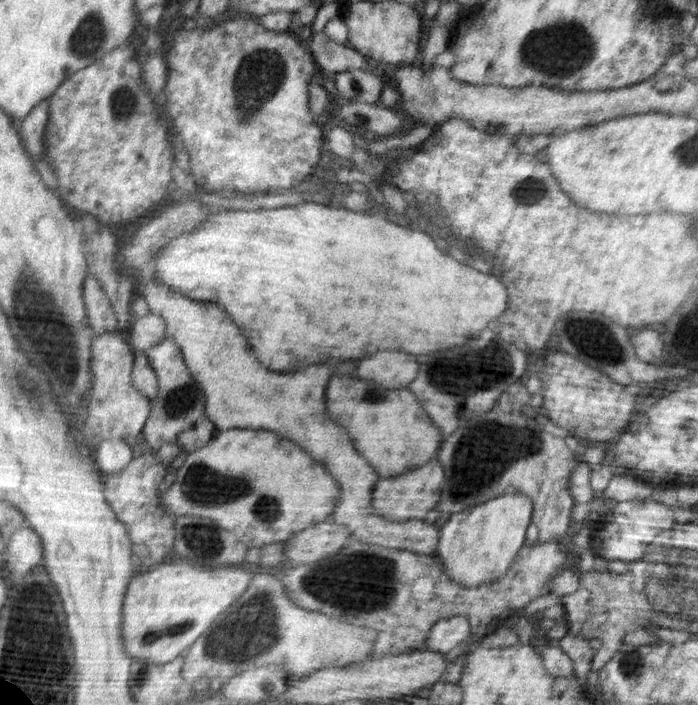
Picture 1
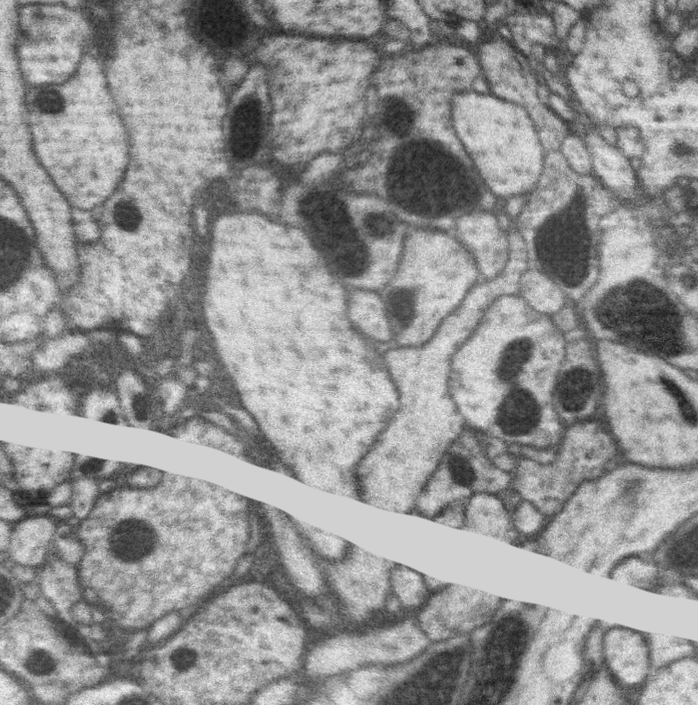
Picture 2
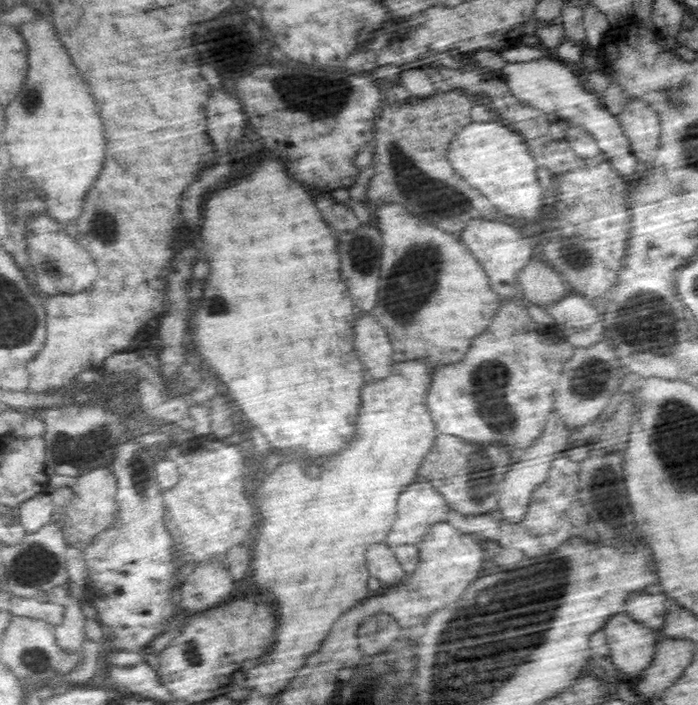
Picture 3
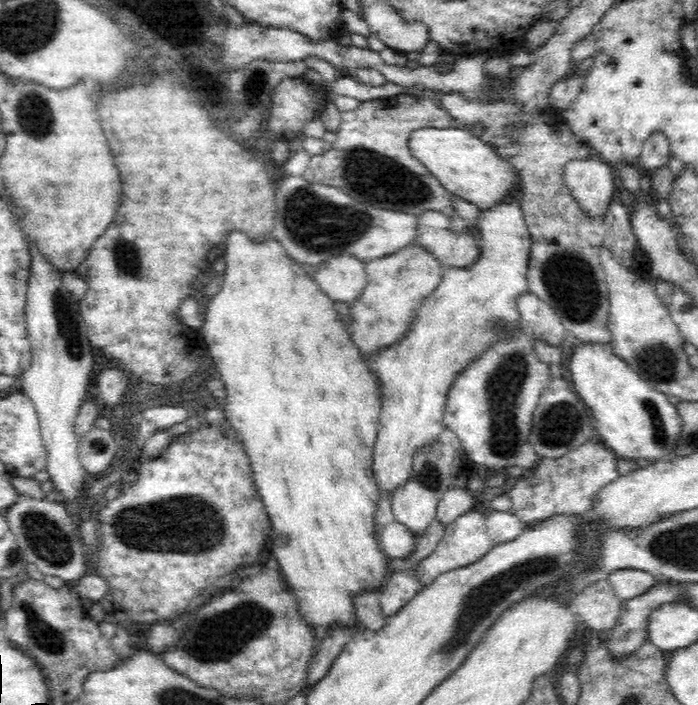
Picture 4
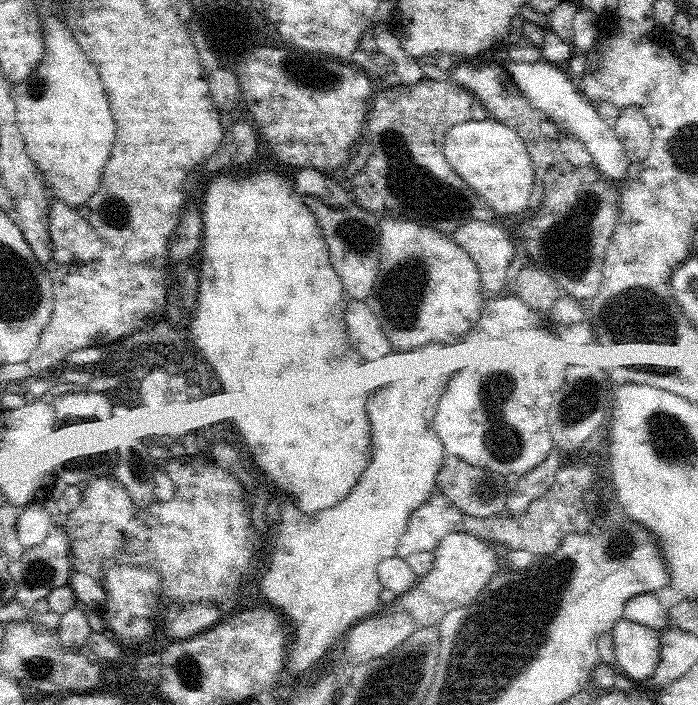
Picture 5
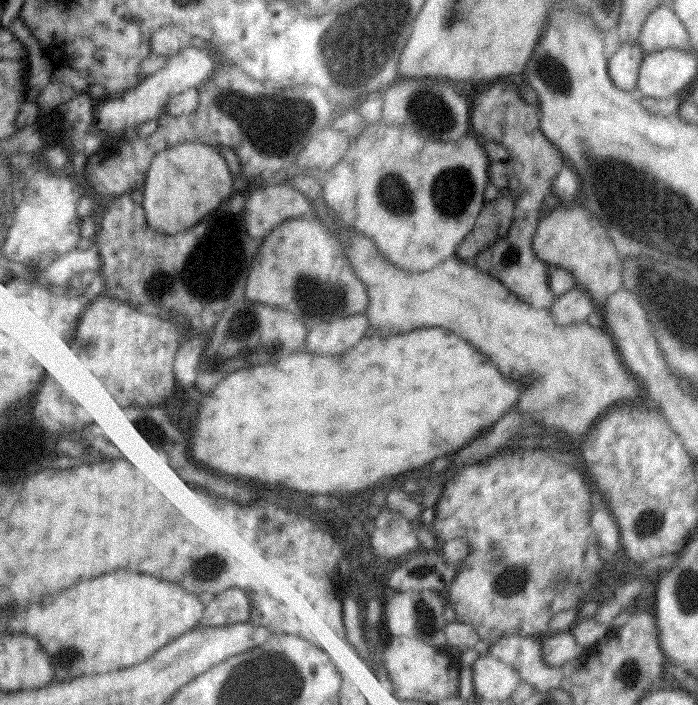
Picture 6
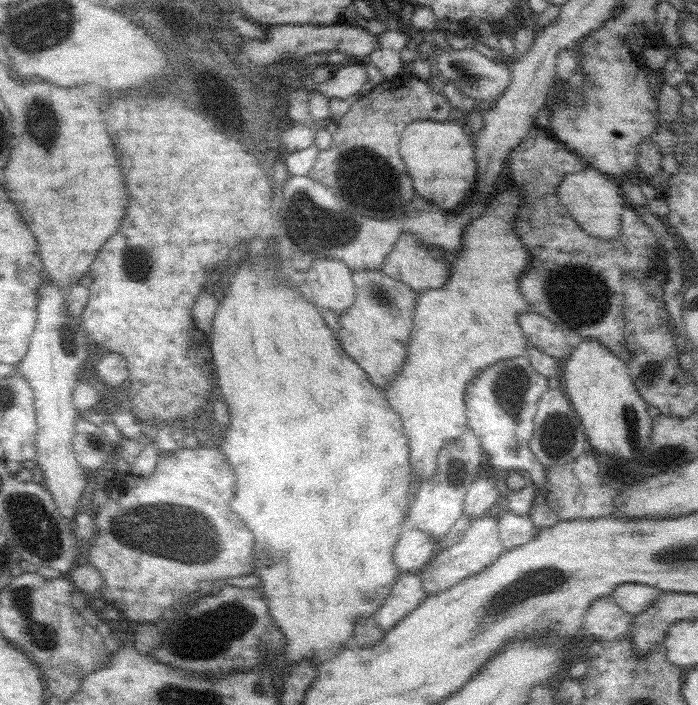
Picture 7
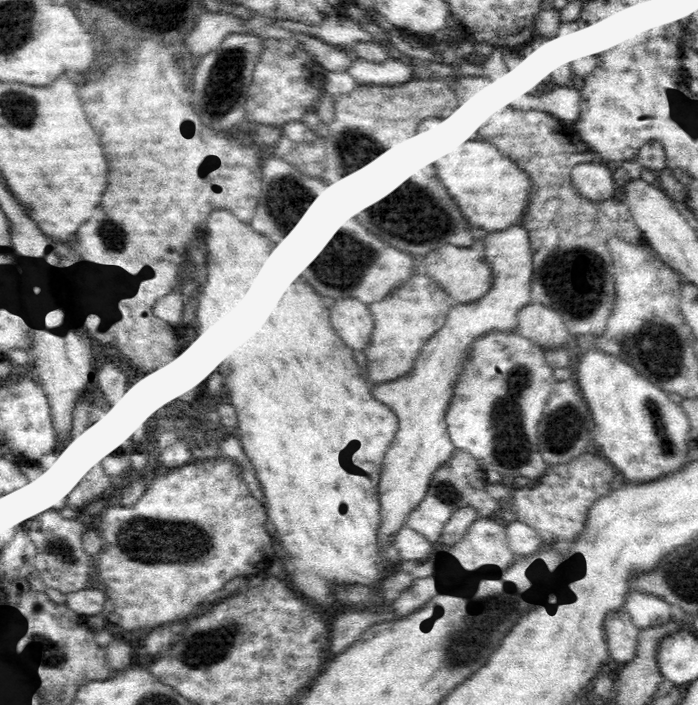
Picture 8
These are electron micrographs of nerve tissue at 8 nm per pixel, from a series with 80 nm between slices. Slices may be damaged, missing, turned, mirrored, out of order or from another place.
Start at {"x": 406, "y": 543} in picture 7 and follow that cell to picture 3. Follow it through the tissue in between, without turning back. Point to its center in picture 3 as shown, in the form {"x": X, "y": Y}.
{"x": 380, "y": 562}

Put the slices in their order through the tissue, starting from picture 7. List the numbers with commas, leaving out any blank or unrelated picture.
7, 4, 8, 1, 2, 6, 5, 3

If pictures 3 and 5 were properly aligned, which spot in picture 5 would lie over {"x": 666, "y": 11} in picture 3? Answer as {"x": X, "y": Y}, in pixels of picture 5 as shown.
{"x": 657, "y": 14}

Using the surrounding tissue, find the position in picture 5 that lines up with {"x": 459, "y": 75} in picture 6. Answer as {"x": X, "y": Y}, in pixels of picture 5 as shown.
{"x": 609, "y": 438}

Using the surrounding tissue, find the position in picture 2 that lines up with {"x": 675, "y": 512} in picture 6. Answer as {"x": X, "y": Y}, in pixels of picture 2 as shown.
{"x": 191, "y": 686}

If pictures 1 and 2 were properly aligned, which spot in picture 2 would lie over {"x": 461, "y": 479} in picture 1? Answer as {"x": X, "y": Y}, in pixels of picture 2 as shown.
{"x": 454, "y": 194}

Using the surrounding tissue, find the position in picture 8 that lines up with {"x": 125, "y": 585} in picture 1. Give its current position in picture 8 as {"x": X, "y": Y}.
{"x": 636, "y": 493}

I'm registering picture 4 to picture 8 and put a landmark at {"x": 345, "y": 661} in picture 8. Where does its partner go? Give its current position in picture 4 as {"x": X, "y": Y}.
{"x": 337, "y": 664}

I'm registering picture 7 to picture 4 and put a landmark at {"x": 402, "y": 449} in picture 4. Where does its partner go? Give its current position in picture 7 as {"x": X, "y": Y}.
{"x": 432, "y": 454}

